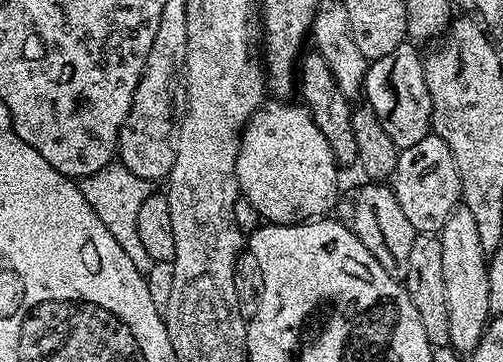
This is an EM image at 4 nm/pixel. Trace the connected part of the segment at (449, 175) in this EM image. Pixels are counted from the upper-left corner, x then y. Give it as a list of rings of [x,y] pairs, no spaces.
[[[429,135],[401,150],[396,159],[392,188],[396,203],[400,203],[400,208],[408,218],[408,223],[412,223],[415,234],[441,234],[444,223],[448,223],[462,200],[460,175],[456,171],[456,159],[452,159],[452,151],[448,151],[448,143]]]

